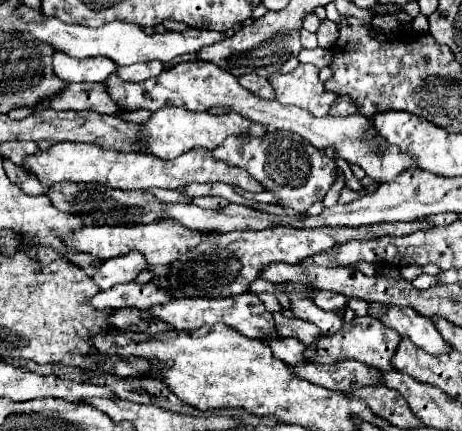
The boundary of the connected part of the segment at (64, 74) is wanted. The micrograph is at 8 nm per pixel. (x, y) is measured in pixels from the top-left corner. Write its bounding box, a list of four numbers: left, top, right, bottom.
[54,52,116,82]

